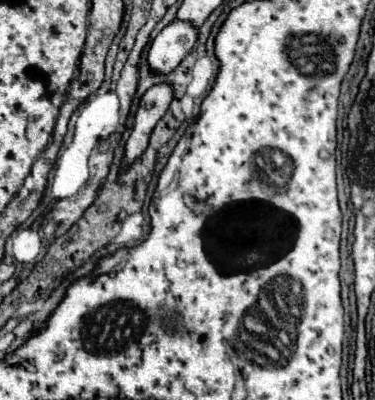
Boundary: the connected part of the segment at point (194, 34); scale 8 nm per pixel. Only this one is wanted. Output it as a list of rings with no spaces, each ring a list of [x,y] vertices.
[[[174,19],[152,41],[148,63],[152,73],[170,73],[190,53],[198,39],[198,29],[190,21]]]

